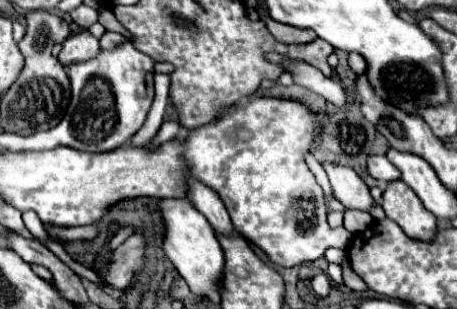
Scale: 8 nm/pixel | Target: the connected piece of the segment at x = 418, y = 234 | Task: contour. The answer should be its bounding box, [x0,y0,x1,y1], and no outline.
[381,181,437,241]

